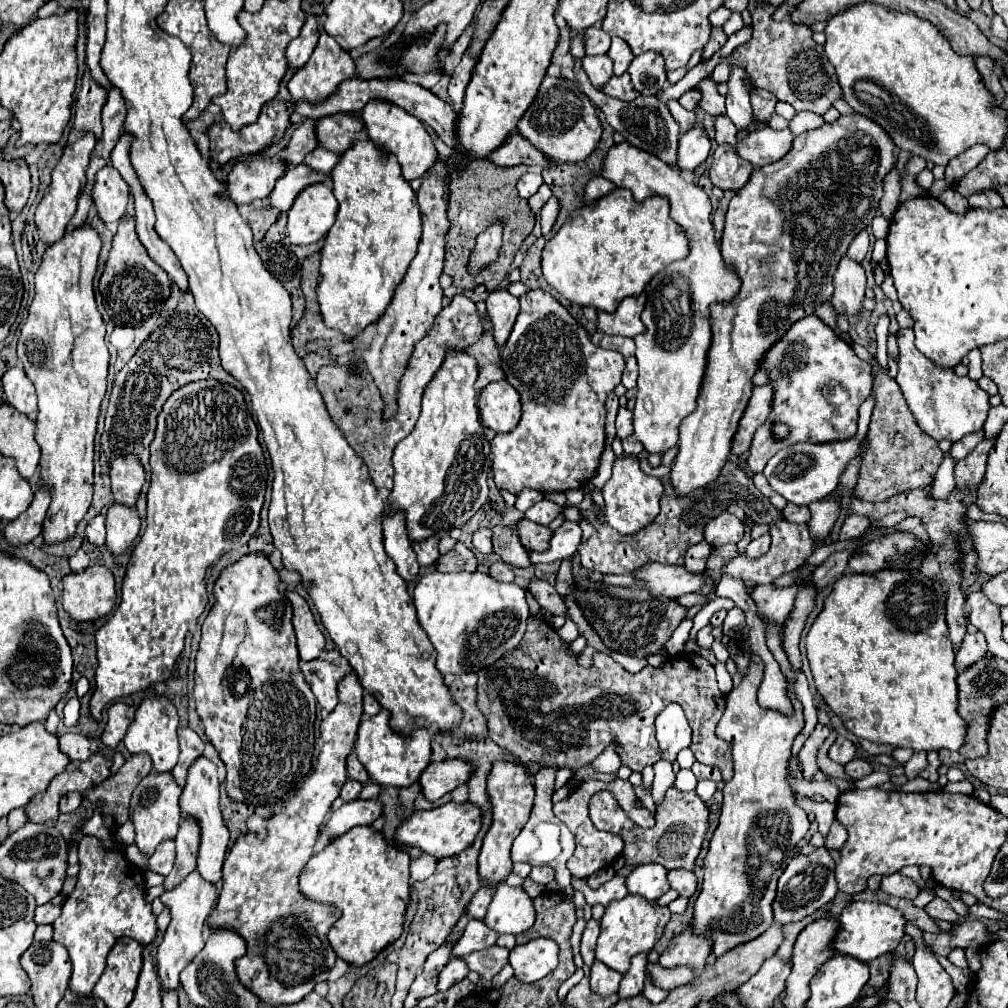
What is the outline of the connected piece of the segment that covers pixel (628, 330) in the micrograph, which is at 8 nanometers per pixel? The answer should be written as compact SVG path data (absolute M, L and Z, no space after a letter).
M645 295L625 297L613 313L605 311L597 313L597 329L607 335L635 337L637 333L645 331L645 325L639 319L643 307L645 307Z

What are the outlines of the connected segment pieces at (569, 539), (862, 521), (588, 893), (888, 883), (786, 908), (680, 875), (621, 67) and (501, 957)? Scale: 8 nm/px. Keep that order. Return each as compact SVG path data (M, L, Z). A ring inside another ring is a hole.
M567 521L557 531L553 531L547 551L543 551L543 553L529 551L529 561L531 561L531 565L561 561L565 557L575 555L579 541L581 541L581 527L579 527L579 523Z
M849 515L841 527L841 541L847 541L847 539L855 539L859 537L867 527L871 525L871 521L865 517L865 515Z
M615 875L611 881L603 883L597 891L593 891L591 887L587 887L587 885L585 885L585 879L577 879L577 877L571 879L571 885L573 885L575 889L579 889L579 891L585 895L585 899L587 899L589 905L595 905L595 903L609 905L611 901L623 899L623 897L627 895L625 877L621 877L621 875Z
M899 873L883 877L883 881L881 881L881 891L889 893L889 895L905 897L905 899L909 899L909 901L919 895L917 885L915 885L909 877L903 877L903 875L899 875Z
M823 847L809 855L795 855L789 861L783 875L779 877L777 895L773 901L773 919L781 925L801 921L803 917L813 915L817 909L827 905L829 901L833 901L833 897L837 893L833 869L835 869L835 863L831 859L831 855L827 853L827 849L823 849Z
M673 869L669 871L669 885L671 889L675 889L679 895L691 897L697 889L697 877L693 871L687 869Z
M611 37L611 47L609 47L607 55L613 59L613 75L623 75L627 71L627 65L633 59L629 45L619 37Z
M489 947L483 949L483 953L471 953L471 957L465 957L465 963L471 971L479 973L479 981L483 987L491 987L491 979L507 965L509 949L505 947Z

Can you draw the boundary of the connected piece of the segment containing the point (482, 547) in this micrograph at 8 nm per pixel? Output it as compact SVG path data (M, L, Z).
M477 529L473 533L473 547L475 551L483 553L483 555L491 555L493 553L493 545L491 545L491 529Z

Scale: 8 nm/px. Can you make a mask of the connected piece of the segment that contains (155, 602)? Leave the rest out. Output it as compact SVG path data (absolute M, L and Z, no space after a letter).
M197 381L191 385L185 385L183 389L177 389L171 399L167 399L167 403L163 405L163 411L159 413L157 419L157 431L155 431L155 439L151 443L151 485L147 491L147 527L139 539L139 543L135 545L131 557L129 557L129 565L127 565L127 573L121 585L121 603L115 609L115 613L103 623L103 627L99 627L99 631L95 633L95 647L97 647L97 669L95 669L95 693L91 697L91 717L99 723L101 721L101 711L115 703L115 699L119 697L127 697L133 695L137 691L145 691L149 689L153 683L159 681L167 681L171 677L175 659L179 657L179 653L183 651L183 641L185 635L189 631L189 623L197 621L197 617L205 611L207 607L207 573L209 569L231 549L241 547L249 541L251 535L255 535L257 527L259 527L259 511L263 505L263 495L265 495L265 483L267 483L267 467L265 467L265 457L263 457L263 449L257 441L257 425L253 421L253 415L249 413L243 393L237 391L231 385L225 385L221 381Z

